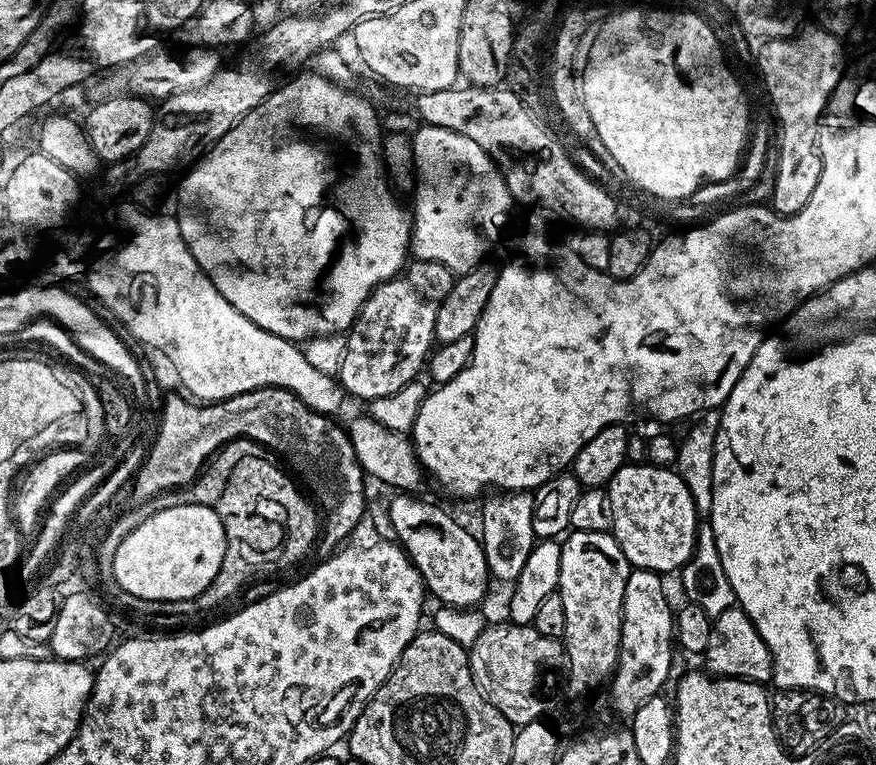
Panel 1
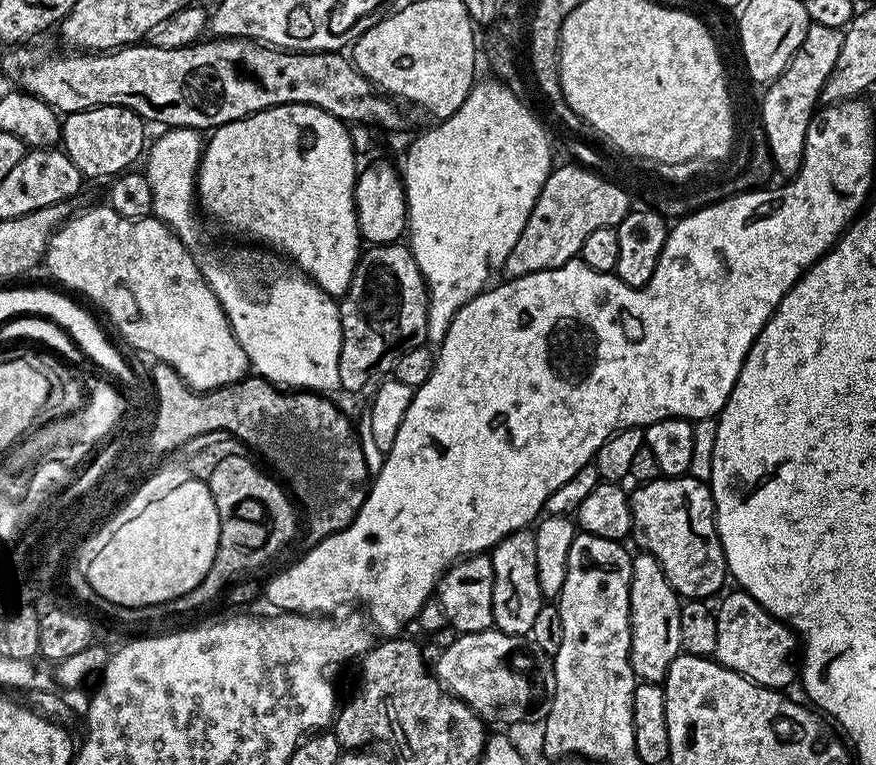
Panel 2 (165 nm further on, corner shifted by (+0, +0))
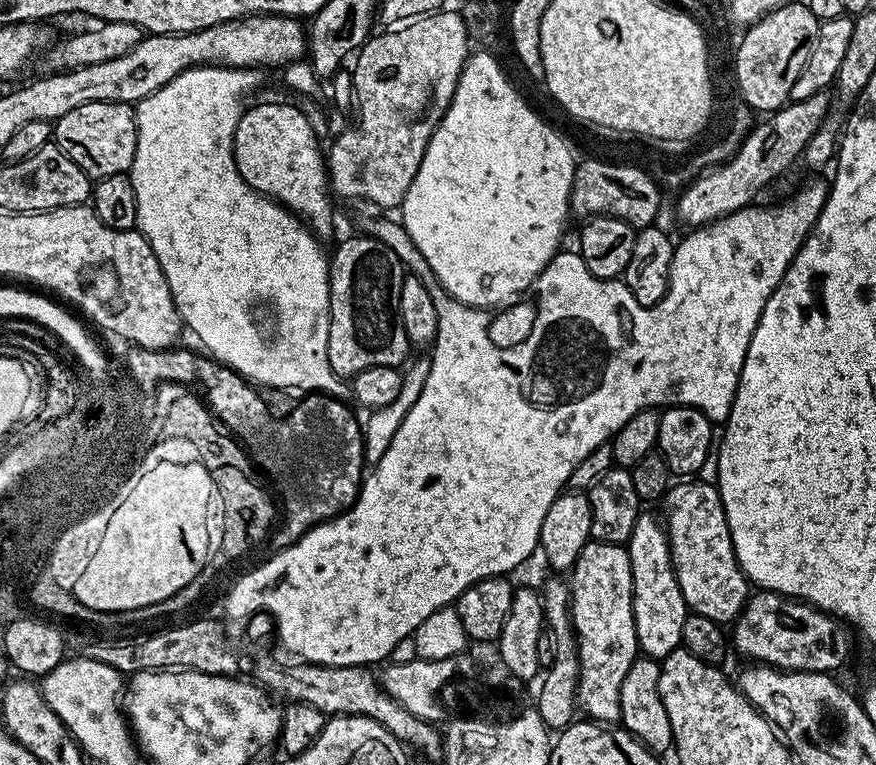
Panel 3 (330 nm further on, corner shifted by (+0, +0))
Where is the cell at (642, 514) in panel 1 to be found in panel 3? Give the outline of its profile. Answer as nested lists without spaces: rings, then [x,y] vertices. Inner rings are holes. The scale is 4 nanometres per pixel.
[[[680,482],[669,487],[662,501],[662,507],[664,507],[662,520],[668,533],[668,545],[672,548],[672,569],[676,571],[676,581],[682,590],[685,604],[695,615],[710,618],[721,626],[731,625],[748,600],[750,581],[740,569],[740,564],[734,554],[730,526],[726,522],[720,489],[715,484]]]

